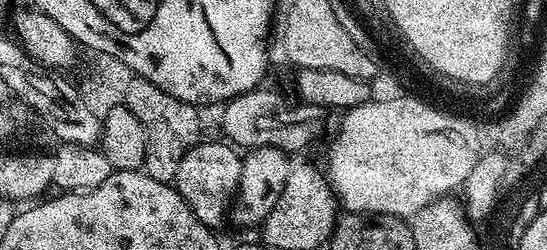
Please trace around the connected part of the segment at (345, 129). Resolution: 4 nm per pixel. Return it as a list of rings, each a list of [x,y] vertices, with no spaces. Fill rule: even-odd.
[[[381,99],[354,106],[340,118],[336,135],[328,147],[324,171],[339,204],[347,212],[410,219],[425,205],[449,196],[456,188],[459,190],[469,178],[470,155],[476,149],[476,139],[462,121],[440,115],[416,101],[387,103]]]

